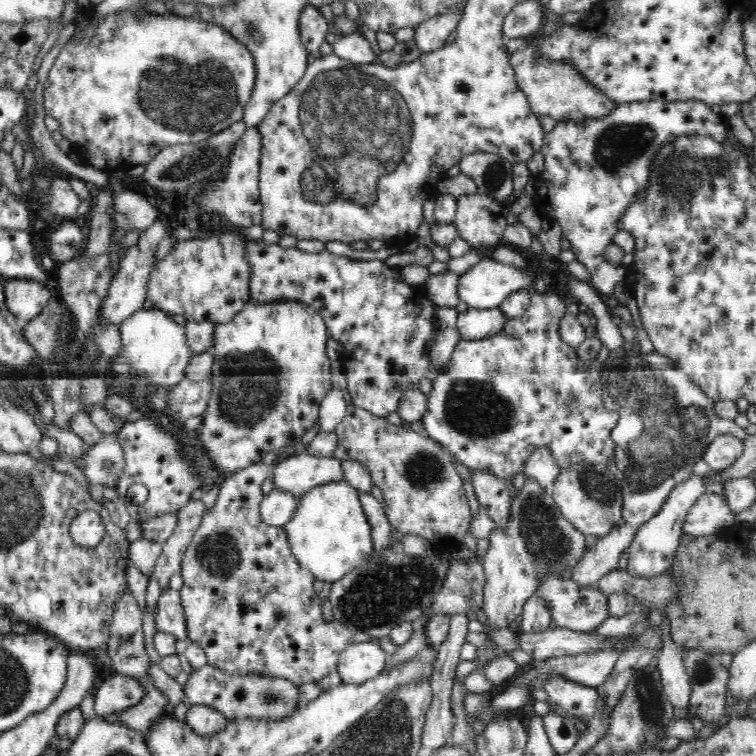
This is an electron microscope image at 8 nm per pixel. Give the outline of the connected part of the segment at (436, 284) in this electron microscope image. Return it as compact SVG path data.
M445 271L431 274L423 285L426 287L427 296L437 307L455 308L460 302L458 280L458 273Z

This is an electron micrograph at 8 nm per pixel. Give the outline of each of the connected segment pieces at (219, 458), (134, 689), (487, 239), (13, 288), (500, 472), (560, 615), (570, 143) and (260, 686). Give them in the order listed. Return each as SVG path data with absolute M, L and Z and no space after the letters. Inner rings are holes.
M255 300L246 302L242 312L234 316L234 320L226 324L214 324L214 346L208 351L214 351L214 365L211 369L212 393L210 403L206 408L206 416L202 419L202 426L198 429L200 444L209 455L215 467L225 474L232 474L243 468L249 467L254 462L260 462L262 457L269 452L278 451L286 446L293 447L303 440L304 434L313 429L314 424L319 422L319 411L321 403L325 400L332 388L331 362L326 355L326 342L328 342L328 329L320 313L314 308L298 302L297 300L274 300L268 304L260 304Z
M116 673L104 680L96 690L94 698L95 716L105 720L106 716L136 706L145 695L139 680Z
M476 193L457 198L455 225L458 235L474 249L494 249L502 241L506 219L501 204Z
M10 278L5 280L4 296L9 311L27 323L42 312L52 294L37 280Z
M535 292L531 294L530 304L526 307L524 314L520 317L507 319L505 327L490 338L482 340L460 340L455 346L446 368L443 368L441 374L434 380L431 394L427 397L427 412L421 419L428 437L441 444L446 450L454 455L464 466L471 470L489 470L494 476L505 481L510 476L515 476L523 469L528 456L535 452L535 449L546 447L550 449L550 453L555 458L556 464L559 464L561 470L568 466L576 466L576 464L603 464L607 466L610 458L615 458L617 445L611 440L611 433L615 424L619 420L618 412L606 410L602 401L602 372L603 365L598 361L584 361L576 354L577 347L570 346L560 338L558 326L562 316L566 314L566 304L564 300L556 293Z
M558 573L544 577L535 594L545 602L544 606L550 611L552 620L560 628L586 633L598 628L606 618L610 617L605 593L596 586L582 587L572 578L565 580Z
M644 100L640 102L617 105L605 117L584 119L583 121L559 121L545 134L541 148L545 160L544 171L537 176L536 193L545 198L552 206L551 219L562 227L563 238L570 242L570 250L578 262L586 266L590 272L592 288L601 296L608 298L614 292L616 284L627 281L627 267L606 262L603 252L613 242L619 226L618 221L629 209L634 199L637 199L649 185L652 178L654 155L661 146L669 143L680 135L708 135L723 143L730 136L727 123L721 114L715 114L711 106L699 100L667 101Z
M208 664L195 669L189 675L183 689L186 698L193 705L200 704L214 708L227 720L244 720L244 718L282 720L300 706L300 689L290 680L258 673L253 675L230 674Z

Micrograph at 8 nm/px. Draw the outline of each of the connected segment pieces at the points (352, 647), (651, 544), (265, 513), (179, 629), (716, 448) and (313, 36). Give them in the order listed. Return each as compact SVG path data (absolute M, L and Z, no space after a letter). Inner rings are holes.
M377 642L350 644L340 655L337 672L344 684L362 684L382 673L388 658Z
M692 474L684 482L676 484L660 512L638 528L638 532L636 532L636 536L634 536L630 548L627 550L629 559L626 571L628 573L635 577L652 578L658 574L664 574L666 570L671 568L683 535L682 524L686 523L692 506L708 491L706 481L707 476L699 477Z
M272 489L260 504L260 518L266 524L283 527L290 521L301 502L301 495L294 495L292 491Z
M166 588L158 598L155 617L156 632L175 634L177 638L187 638L186 615L182 607L179 591Z
M732 435L718 436L704 453L703 459L712 471L727 469L744 454L741 439Z
M305 6L300 15L300 37L302 44L310 53L315 53L325 42L329 31L326 18L317 6Z

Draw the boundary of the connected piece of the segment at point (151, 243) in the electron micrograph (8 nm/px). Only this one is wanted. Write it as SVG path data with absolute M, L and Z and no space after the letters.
M154 220L146 230L140 233L137 243L130 248L127 248L126 254L120 258L120 270L114 275L110 288L108 288L108 296L102 302L100 308L100 323L112 323L119 325L123 320L132 316L134 312L142 310L146 296L148 296L148 278L150 272L154 270L157 264L156 252L158 244L168 234L166 233L166 224L160 220Z

